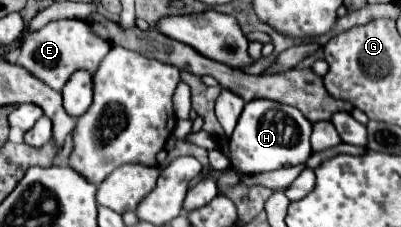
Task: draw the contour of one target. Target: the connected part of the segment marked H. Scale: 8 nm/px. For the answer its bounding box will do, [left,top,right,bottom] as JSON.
[229,100,313,174]

